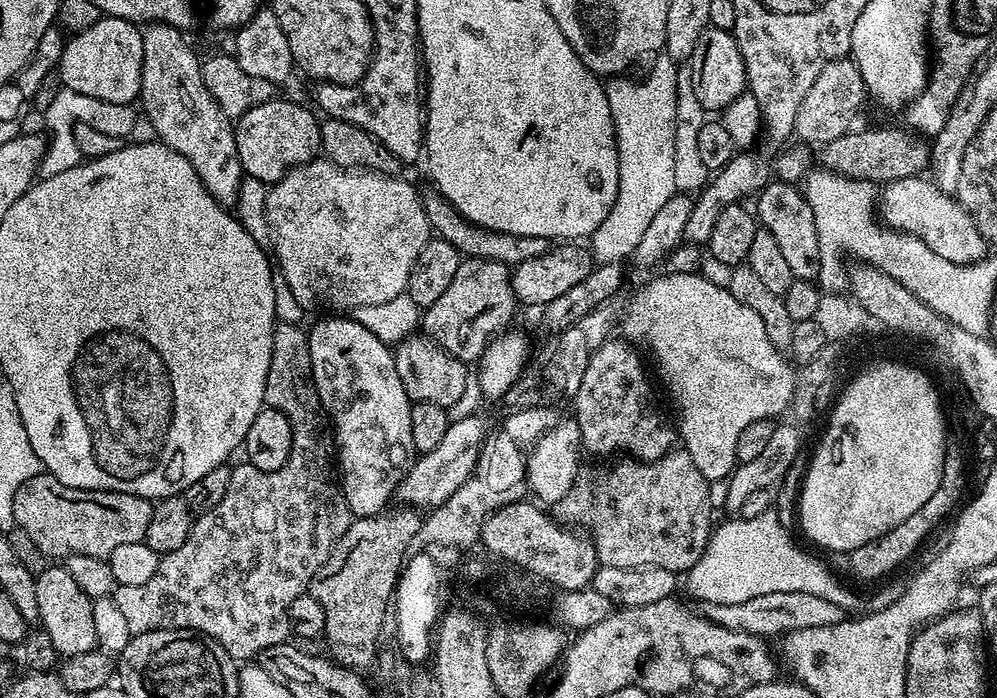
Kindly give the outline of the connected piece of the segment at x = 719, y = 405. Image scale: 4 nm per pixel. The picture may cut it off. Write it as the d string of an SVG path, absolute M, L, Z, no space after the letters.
M691 272L690 274L663 274L655 280L649 279L643 285L641 292L633 298L628 304L628 309L624 312L624 321L619 322L623 339L637 349L649 352L656 359L656 372L660 375L660 380L664 383L664 388L668 391L668 396L672 399L672 404L676 407L676 414L680 418L678 420L678 440L682 445L683 451L690 454L690 458L694 458L694 466L698 466L698 470L709 482L724 482L732 475L733 468L736 467L738 461L736 459L736 447L738 446L738 434L742 434L742 430L746 430L746 426L750 426L752 422L759 420L775 421L776 416L780 416L784 411L788 412L793 407L795 398L795 386L797 369L794 367L793 361L789 359L783 351L779 352L777 341L770 338L770 334L766 334L766 326L762 326L762 318L758 318L758 314L754 314L754 310L750 310L750 306L746 306L742 302L738 302L738 298L734 298L734 294L730 294L727 288L716 286L707 280L701 274Z

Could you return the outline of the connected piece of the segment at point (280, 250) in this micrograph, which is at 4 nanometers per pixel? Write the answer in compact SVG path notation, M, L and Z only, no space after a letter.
M317 158L311 160L308 164L292 168L282 179L276 181L276 185L278 185L278 190L282 190L282 194L288 194L288 204L286 206L266 206L270 240L271 243L276 243L274 260L278 265L279 275L280 272L284 275L284 284L288 287L289 294L302 307L328 308L324 310L331 310L336 314L344 314L349 310L355 310L362 306L378 306L378 302L390 302L390 298L398 298L398 294L408 291L408 279L412 273L412 267L418 258L418 254L422 254L422 250L428 245L430 229L421 193L419 191L416 193L404 181L404 178L400 176L383 176L377 172L361 172L351 168L340 168L327 158Z

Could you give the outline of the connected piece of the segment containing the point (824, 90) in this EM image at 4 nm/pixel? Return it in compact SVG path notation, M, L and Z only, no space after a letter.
M841 58L834 62L826 62L818 78L814 78L814 86L806 90L806 98L798 106L798 118L794 133L797 141L807 145L823 146L834 142L834 138L842 138L847 132L853 131L856 115L866 101L864 79L858 70L856 61L851 58Z

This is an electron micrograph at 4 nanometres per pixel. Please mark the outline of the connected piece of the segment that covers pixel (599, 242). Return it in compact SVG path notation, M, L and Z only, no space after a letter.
M660 54L655 57L652 69L645 74L644 80L627 80L621 74L609 79L606 84L606 98L610 102L610 114L616 131L616 149L618 150L618 194L610 214L602 218L598 230L590 237L590 251L596 264L618 264L632 256L646 226L654 219L654 214L662 210L668 199L678 191L674 180L674 134L675 106L678 94L678 78L676 77L677 61Z

